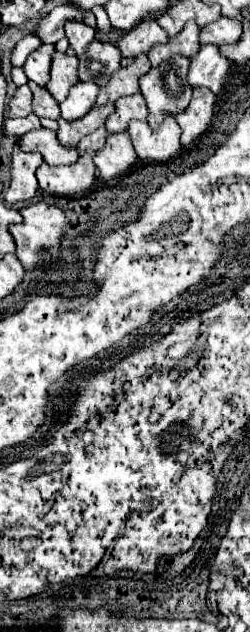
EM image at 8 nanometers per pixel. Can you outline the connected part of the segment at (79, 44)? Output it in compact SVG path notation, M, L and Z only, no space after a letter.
M66 22L64 32L78 56L84 54L88 50L88 44L94 40L94 28L86 26L84 22Z

